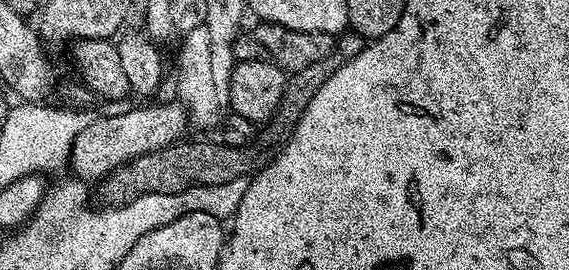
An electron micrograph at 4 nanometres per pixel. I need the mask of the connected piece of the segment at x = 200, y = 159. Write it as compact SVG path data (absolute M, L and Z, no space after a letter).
M355 31L345 32L337 36L334 48L326 59L318 59L318 63L310 63L310 67L302 67L302 71L291 74L284 82L284 94L278 103L276 113L269 121L263 122L262 128L253 137L251 145L242 147L230 147L223 143L212 141L188 141L181 139L172 145L162 147L153 153L147 153L120 165L114 172L109 173L95 186L94 197L101 206L115 207L123 205L133 197L141 197L146 193L181 193L188 189L189 185L217 185L219 181L229 181L239 177L248 177L266 168L278 154L286 147L286 143L292 137L294 127L298 119L310 107L310 99L318 95L318 87L338 71L358 51L365 47L365 38Z

